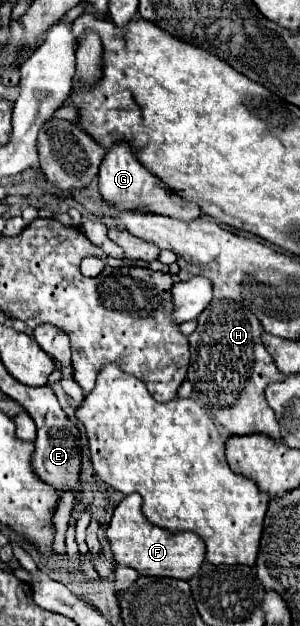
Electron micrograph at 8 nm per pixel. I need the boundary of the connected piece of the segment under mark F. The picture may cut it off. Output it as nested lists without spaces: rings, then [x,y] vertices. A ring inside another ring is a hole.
[[[128,494],[114,510],[112,522],[106,530],[110,550],[114,560],[122,566],[138,570],[146,576],[168,576],[178,580],[190,580],[202,566],[206,552],[204,540],[194,532],[168,532],[160,526],[154,526],[142,512],[142,498],[138,494]]]

